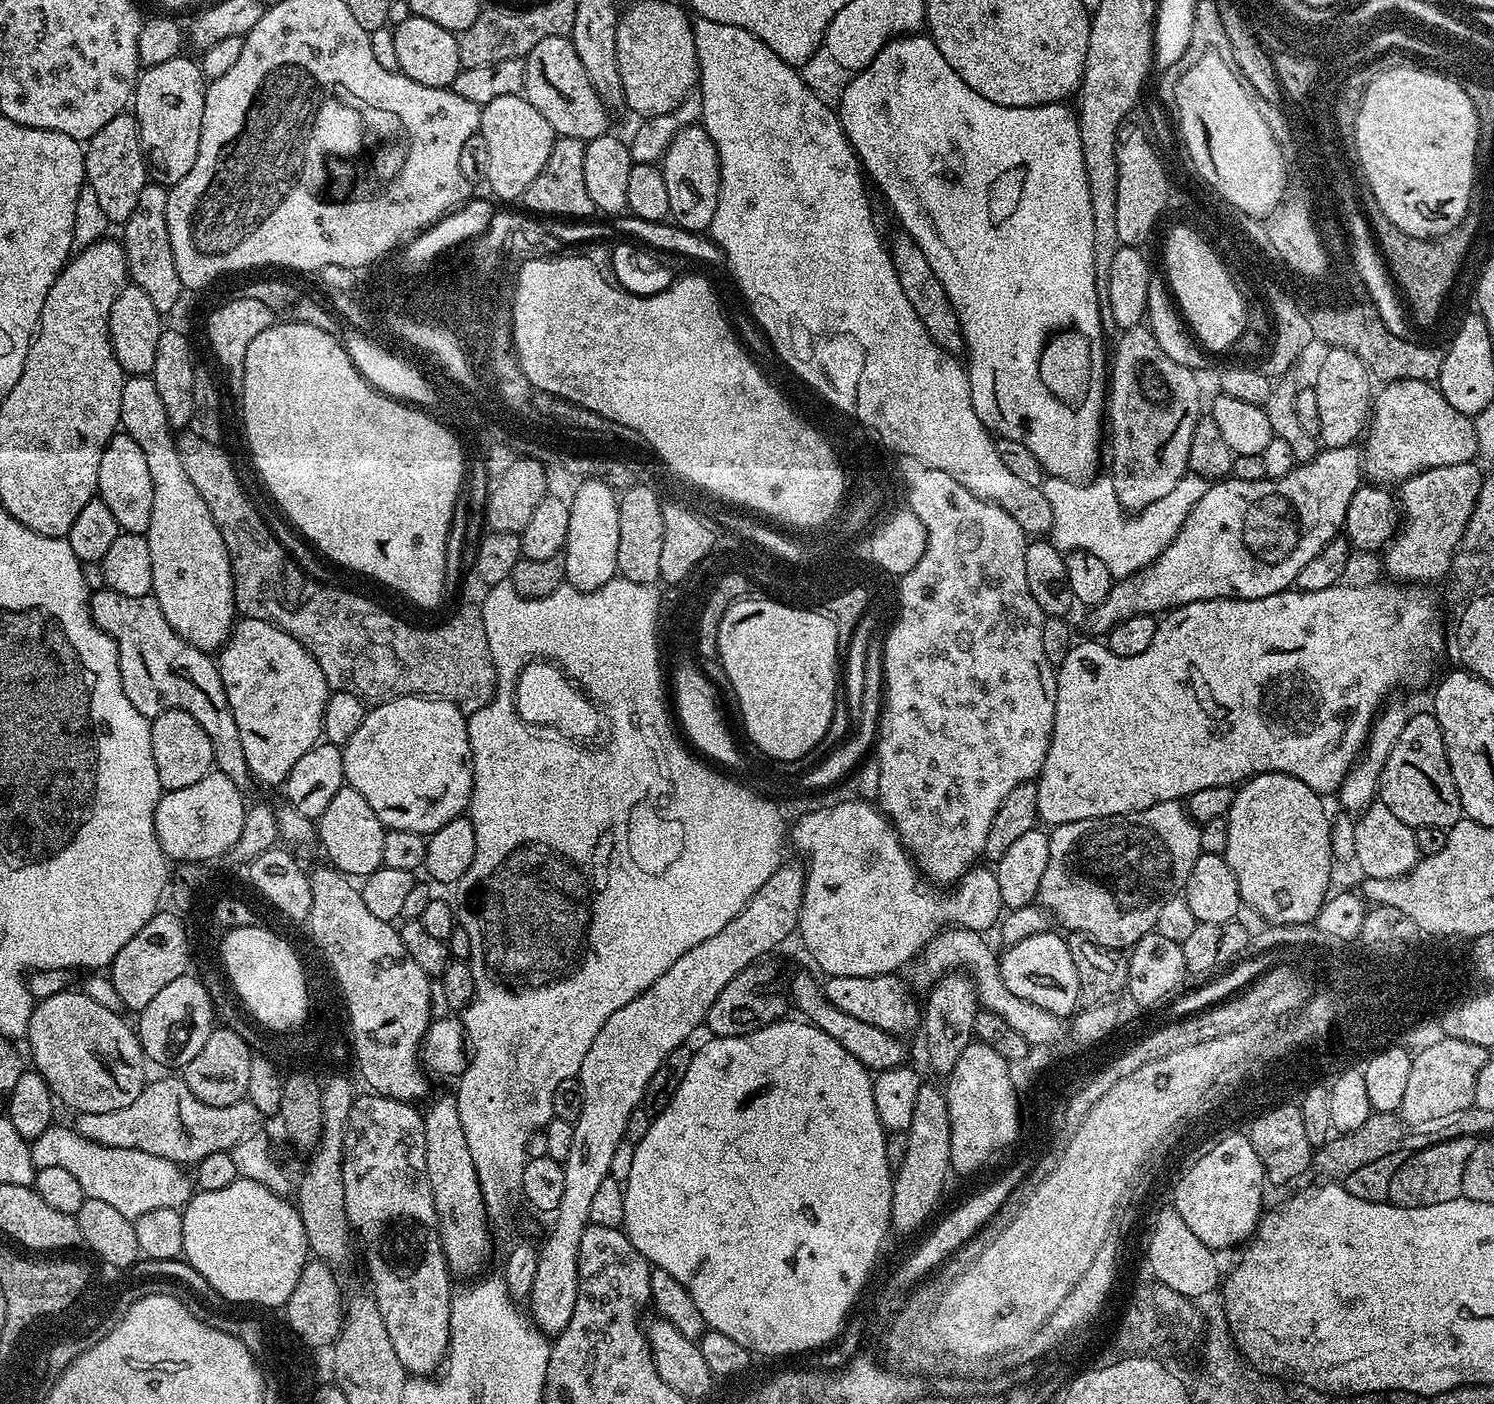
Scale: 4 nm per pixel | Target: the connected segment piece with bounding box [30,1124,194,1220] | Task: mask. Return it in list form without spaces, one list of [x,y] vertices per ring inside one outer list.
[[[53,1124],[31,1141],[30,1147],[31,1158],[37,1168],[60,1166],[69,1170],[81,1183],[86,1198],[101,1199],[133,1220],[150,1210],[181,1209],[194,1194],[191,1177],[187,1177],[183,1173],[185,1171],[171,1160],[146,1154],[145,1151],[90,1142],[67,1125]]]

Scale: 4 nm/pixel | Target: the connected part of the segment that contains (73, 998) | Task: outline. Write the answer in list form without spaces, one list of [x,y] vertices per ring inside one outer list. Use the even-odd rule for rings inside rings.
[[[65,990],[54,994],[35,1005],[28,1017],[26,1043],[32,1051],[31,1067],[46,1078],[53,1093],[60,1096],[76,1112],[108,1112],[112,1108],[130,1106],[138,1094],[142,1094],[146,1083],[144,1064],[146,1057],[140,1049],[139,1035],[127,1024],[121,1013],[111,1012],[100,1006],[84,991]]]

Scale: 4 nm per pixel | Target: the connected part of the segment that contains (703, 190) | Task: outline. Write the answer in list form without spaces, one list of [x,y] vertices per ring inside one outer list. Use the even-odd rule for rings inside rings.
[[[699,123],[689,124],[672,139],[659,169],[666,178],[671,223],[690,232],[707,233],[714,222],[714,210],[718,210],[720,193],[720,159],[710,134]]]

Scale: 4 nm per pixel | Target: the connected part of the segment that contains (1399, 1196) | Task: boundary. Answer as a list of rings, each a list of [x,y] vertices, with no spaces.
[[[1444,1138],[1441,1144],[1432,1142],[1427,1148],[1415,1149],[1406,1156],[1390,1181],[1388,1200],[1400,1208],[1417,1208],[1461,1199],[1463,1172],[1469,1151],[1469,1141],[1464,1138]]]

